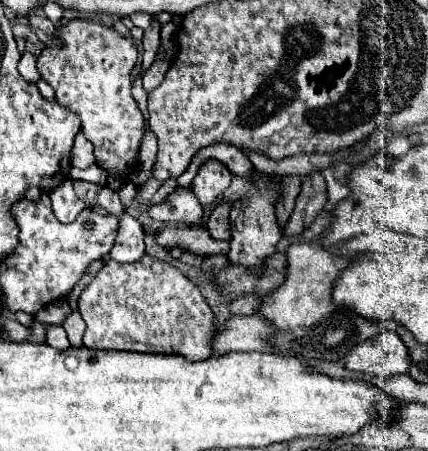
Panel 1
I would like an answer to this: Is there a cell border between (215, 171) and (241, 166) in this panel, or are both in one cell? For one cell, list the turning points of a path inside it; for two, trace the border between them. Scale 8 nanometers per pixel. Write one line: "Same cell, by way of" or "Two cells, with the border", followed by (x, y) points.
Two cells, with the border (189, 186), (194, 177), (196, 177), (202, 163), (209, 160), (221, 161), (221, 164), (224, 164), (233, 175)

